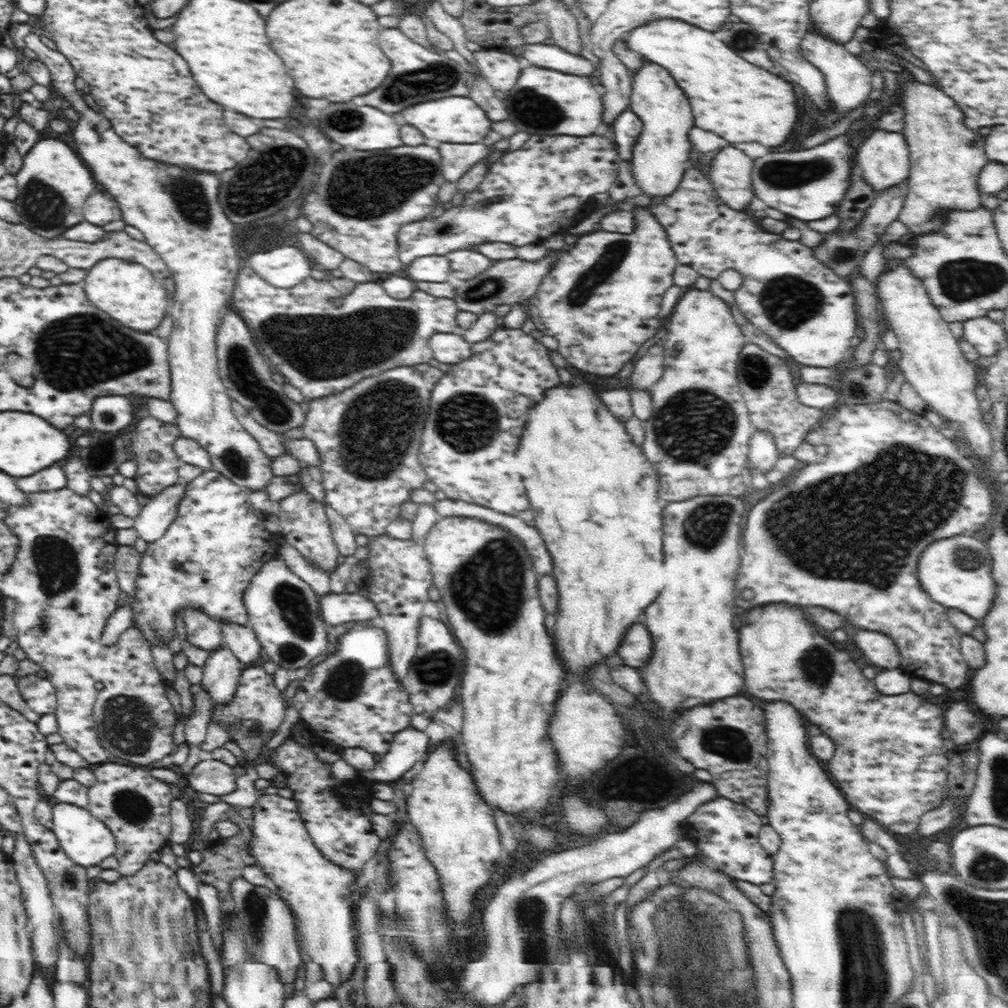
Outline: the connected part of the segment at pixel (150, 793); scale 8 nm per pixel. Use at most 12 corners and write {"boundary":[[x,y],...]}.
{"boundary":[[112,759],[92,767],[90,814],[121,876],[172,834],[170,786]]}

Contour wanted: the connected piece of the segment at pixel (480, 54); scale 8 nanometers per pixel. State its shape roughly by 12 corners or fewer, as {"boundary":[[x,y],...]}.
{"boundary":[[514,51],[472,53],[490,86],[507,92],[524,64]]}

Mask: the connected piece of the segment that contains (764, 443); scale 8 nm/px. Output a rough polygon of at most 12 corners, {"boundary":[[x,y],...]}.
{"boundary":[[754,429],[748,461],[762,474],[780,459],[769,432]]}

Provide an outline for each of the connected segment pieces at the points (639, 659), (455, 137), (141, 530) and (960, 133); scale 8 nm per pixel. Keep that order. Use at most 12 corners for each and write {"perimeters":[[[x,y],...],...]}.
{"perimeters":[[[642,621],[624,635],[618,656],[637,669],[647,663],[652,638]],[[470,97],[406,108],[402,118],[436,143],[480,143],[492,124]],[[184,483],[164,488],[133,518],[133,529],[156,542],[177,515]],[[901,84],[914,235],[982,207],[985,137],[952,98]]]}

